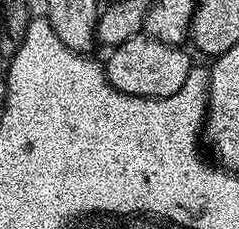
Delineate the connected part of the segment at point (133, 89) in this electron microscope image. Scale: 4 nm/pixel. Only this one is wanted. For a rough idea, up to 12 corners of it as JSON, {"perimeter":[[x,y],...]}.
{"perimeter":[[144,33],[108,52],[109,84],[166,99],[194,69],[184,46]]}

